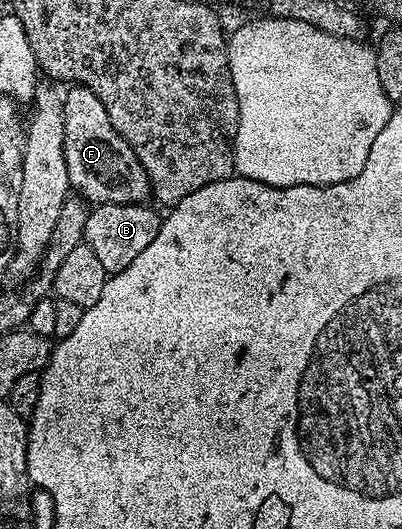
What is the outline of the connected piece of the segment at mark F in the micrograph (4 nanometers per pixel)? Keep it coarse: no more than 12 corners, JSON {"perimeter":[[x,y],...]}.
{"perimeter":[[86,86],[64,91],[67,176],[86,203],[145,204],[149,177]]}

